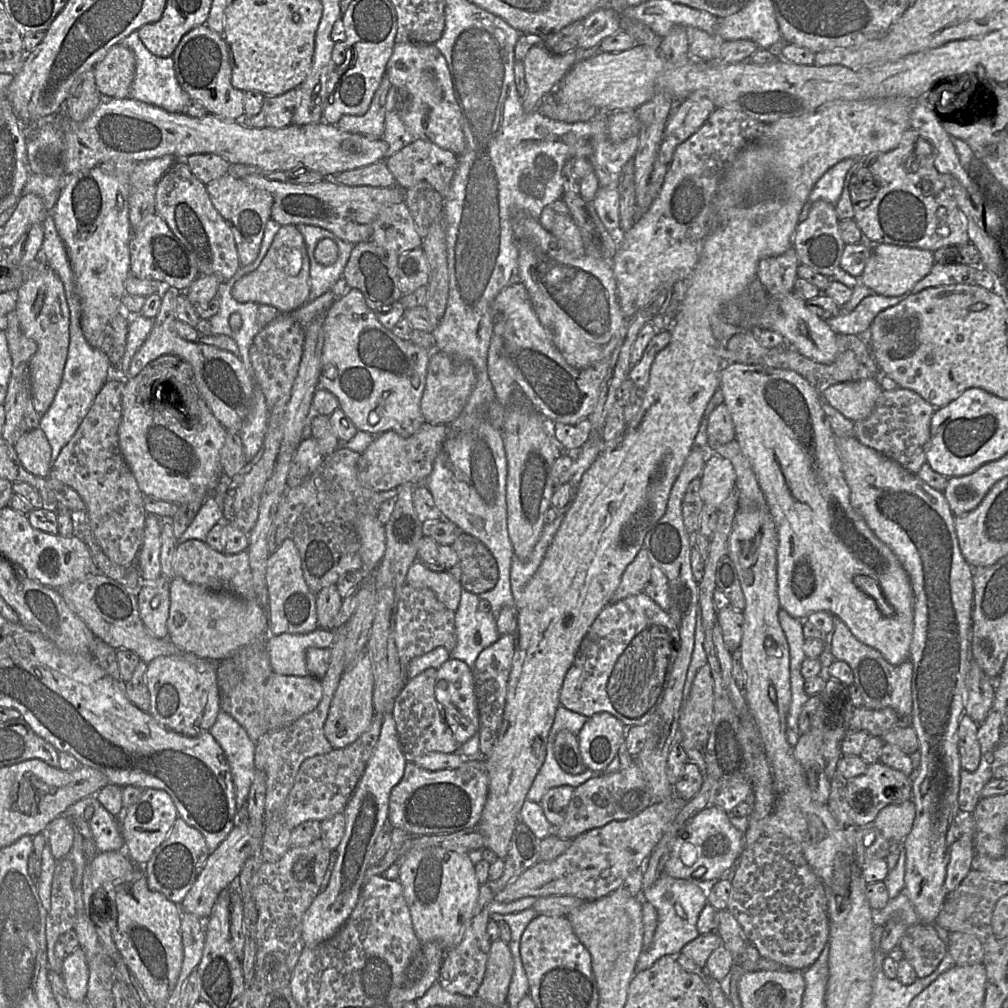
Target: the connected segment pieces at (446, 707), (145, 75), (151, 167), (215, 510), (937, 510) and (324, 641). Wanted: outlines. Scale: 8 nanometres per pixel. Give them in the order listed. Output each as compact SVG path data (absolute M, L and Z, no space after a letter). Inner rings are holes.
M449 658L437 669L435 698L455 741L461 745L480 730L480 719L471 668L463 661Z
M138 31L132 32L120 43L129 48L135 56L135 76L129 97L171 113L185 113L186 105L191 98L176 78L172 56L157 57L153 55L141 41Z
M164 155L139 162L128 181L120 181L117 177L103 171L99 166L68 175L67 183L52 210L52 218L66 248L81 298L81 311L83 314L110 317L112 314L122 310L122 299L126 294L124 284L130 275L131 266L130 241L132 227L129 220L131 185L136 188L157 185L177 160L183 159L178 159L173 155Z
M208 496L191 524L187 527L182 536L177 539L178 544L191 539L206 542L207 534L213 526L224 523L222 515L221 506L218 505L213 496Z
M855 436L853 437L836 437L836 445L842 461L845 480L850 488L850 499L854 510L861 515L868 527L874 534L885 543L892 552L896 555L899 562L909 576L913 595L914 595L914 629L913 637L910 646L910 659L913 663L913 678L912 678L912 700L913 708L909 723L913 726L917 733L919 741L919 751L921 753L920 764L911 776L912 778L912 800L915 804L915 819L911 832L902 842L906 850L905 864L905 889L907 895L914 905L915 912L920 918L922 924L930 924L935 922L940 913L944 901L946 899L946 891L944 882L946 878L946 868L950 860L950 847L959 838L959 829L956 825L956 817L959 814L958 794L960 787L960 771L962 769L959 749L958 749L958 727L962 715L965 713L966 699L966 677L970 668L971 662L971 633L972 633L972 608L973 608L973 568L963 557L957 534L954 527L954 515L942 491L937 491L930 487L927 483L921 480L915 473L909 472L899 463L882 455L876 450L863 445Z
M316 628L307 634L269 635L266 647L273 672L287 676L309 676L306 651L309 648L330 648L334 630Z

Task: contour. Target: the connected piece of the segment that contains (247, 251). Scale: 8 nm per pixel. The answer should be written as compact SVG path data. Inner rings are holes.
M232 173L211 181L206 187L211 202L234 234L241 266L253 263L259 255L266 224L271 219L273 196L266 190L247 184L243 178Z

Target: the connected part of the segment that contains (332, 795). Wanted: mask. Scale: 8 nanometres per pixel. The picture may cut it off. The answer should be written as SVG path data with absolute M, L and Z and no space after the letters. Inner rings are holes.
M375 713L369 728L352 744L303 761L286 800L285 820L290 829L305 821L323 821L344 811L376 746L383 719L383 715Z

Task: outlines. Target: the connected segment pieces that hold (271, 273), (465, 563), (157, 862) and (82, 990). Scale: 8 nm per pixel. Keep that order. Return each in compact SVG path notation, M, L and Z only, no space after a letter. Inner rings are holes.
M281 225L260 266L238 280L232 289L232 297L239 303L270 305L284 313L302 307L307 302L309 293L309 256L304 238L295 225Z
M461 533L451 547L459 558L463 589L478 595L494 588L499 576L497 562L480 540Z
M178 816L166 840L157 847L145 865L148 887L180 905L204 868L209 855L205 837Z
M77 947L64 959L60 974L69 997L74 1001L85 1001L89 969L86 955L80 947Z

